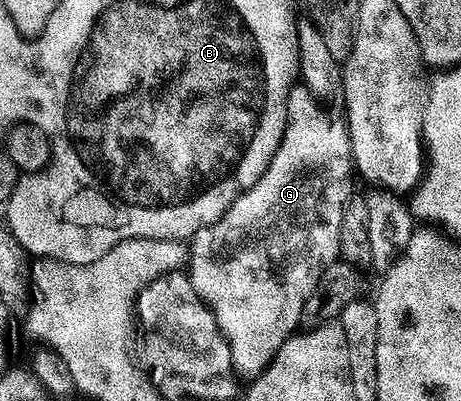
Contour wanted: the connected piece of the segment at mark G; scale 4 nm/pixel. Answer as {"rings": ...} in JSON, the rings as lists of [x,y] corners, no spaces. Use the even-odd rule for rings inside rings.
{"rings":[[[303,84],[293,85],[292,90],[288,93],[288,123],[284,125],[284,135],[270,160],[270,164],[266,168],[266,172],[262,172],[262,176],[252,187],[248,190],[243,190],[236,197],[234,204],[230,204],[230,208],[217,222],[199,230],[190,239],[190,245],[188,246],[186,273],[189,280],[194,284],[194,290],[198,292],[200,299],[211,308],[226,344],[230,344],[232,369],[241,379],[251,380],[257,378],[274,360],[278,348],[282,348],[282,344],[286,339],[297,333],[300,326],[302,308],[306,304],[306,300],[310,300],[310,292],[314,292],[314,288],[320,282],[320,277],[323,276],[325,268],[333,266],[340,258],[338,234],[342,232],[342,212],[346,208],[348,201],[354,197],[354,190],[352,190],[352,178],[354,179],[352,141],[348,135],[347,125],[343,121],[335,122],[320,107],[319,101],[321,102],[321,99],[309,87]]]}

